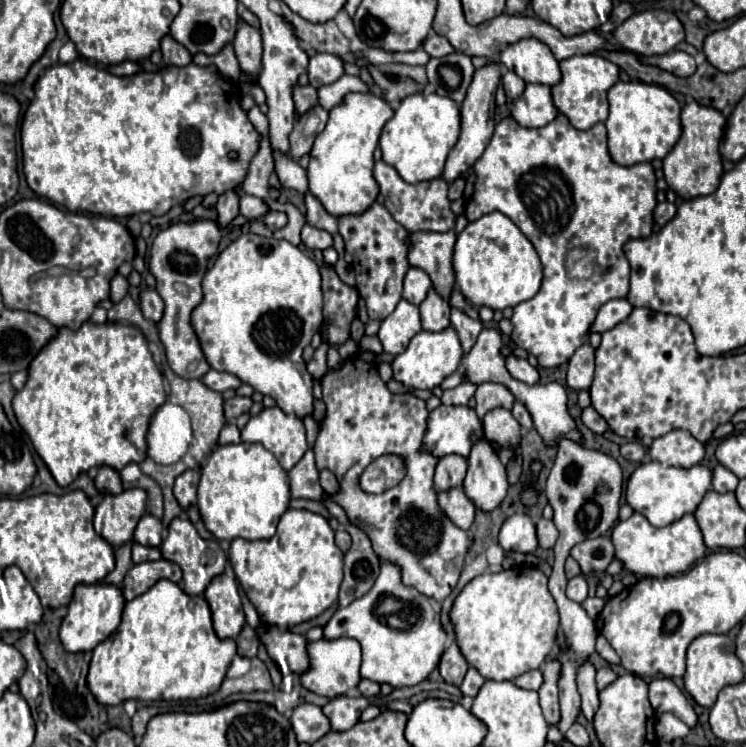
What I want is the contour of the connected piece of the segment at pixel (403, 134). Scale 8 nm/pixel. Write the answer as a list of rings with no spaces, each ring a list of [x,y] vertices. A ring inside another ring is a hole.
[[[412,94],[406,96],[394,116],[384,124],[380,134],[380,150],[386,164],[394,166],[400,176],[418,184],[424,180],[440,178],[448,152],[454,148],[460,136],[460,106],[452,98],[438,94]]]

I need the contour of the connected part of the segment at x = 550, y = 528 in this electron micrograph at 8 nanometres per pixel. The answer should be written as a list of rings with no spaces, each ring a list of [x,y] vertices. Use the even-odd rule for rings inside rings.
[[[540,518],[538,524],[536,524],[536,530],[538,530],[538,544],[540,544],[540,548],[552,548],[556,544],[558,530],[556,530],[552,520]]]

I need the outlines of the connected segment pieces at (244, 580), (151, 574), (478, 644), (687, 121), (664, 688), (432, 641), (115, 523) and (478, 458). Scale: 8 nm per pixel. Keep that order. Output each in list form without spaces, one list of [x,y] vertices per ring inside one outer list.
[[[288,508],[280,518],[278,532],[270,540],[232,540],[228,560],[244,594],[254,604],[260,620],[270,626],[290,628],[320,616],[338,600],[344,554],[334,544],[328,520],[308,510]]]
[[[156,560],[156,562],[142,562],[142,564],[134,564],[122,582],[122,594],[126,600],[134,600],[136,596],[144,594],[146,590],[150,590],[158,580],[168,578],[174,584],[180,584],[182,580],[182,572],[176,564],[168,562],[168,560]]]
[[[516,566],[516,570],[502,570],[498,574],[484,572],[476,576],[458,594],[450,612],[456,642],[464,652],[464,658],[488,680],[514,680],[528,670],[540,668],[556,644],[556,632],[560,626],[560,616],[556,602],[548,592],[548,578],[536,566]]]
[[[690,102],[682,108],[682,136],[664,158],[664,178],[680,198],[692,200],[698,196],[708,196],[718,188],[722,176],[722,156],[718,146],[724,134],[724,126],[726,118],[714,108],[704,108],[696,102]]]
[[[656,678],[650,682],[650,704],[658,714],[670,712],[678,716],[688,728],[694,728],[698,724],[698,714],[694,712],[682,690],[668,678]]]
[[[380,562],[380,574],[374,586],[352,604],[338,608],[324,626],[326,640],[354,638],[362,646],[360,676],[372,682],[386,682],[392,688],[416,686],[432,674],[444,654],[446,632],[440,624],[442,606],[420,594],[416,588],[402,584],[400,566]]]
[[[130,488],[122,494],[108,494],[100,502],[94,514],[96,532],[112,546],[122,546],[132,540],[134,528],[146,510],[146,492],[142,488]]]
[[[480,440],[474,444],[462,488],[470,502],[482,512],[492,512],[502,504],[508,492],[506,466],[492,450],[488,440]]]

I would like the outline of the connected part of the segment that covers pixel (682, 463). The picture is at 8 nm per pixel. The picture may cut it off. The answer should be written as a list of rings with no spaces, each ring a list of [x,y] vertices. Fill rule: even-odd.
[[[672,430],[652,442],[650,456],[664,466],[692,468],[704,458],[704,444],[688,430]]]

